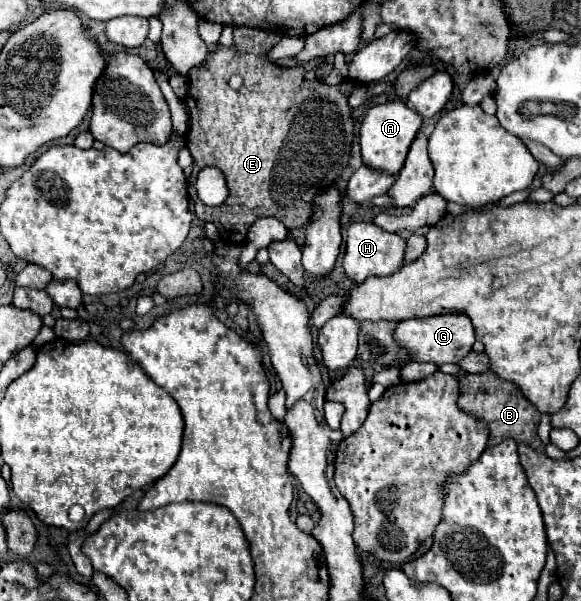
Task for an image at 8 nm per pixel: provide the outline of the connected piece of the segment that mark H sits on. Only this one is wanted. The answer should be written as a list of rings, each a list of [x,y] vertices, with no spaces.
[[[352,222],[348,228],[342,268],[346,276],[356,284],[364,282],[368,276],[388,276],[402,266],[404,248],[406,248],[406,240],[400,238],[398,234],[390,234],[372,222]]]

